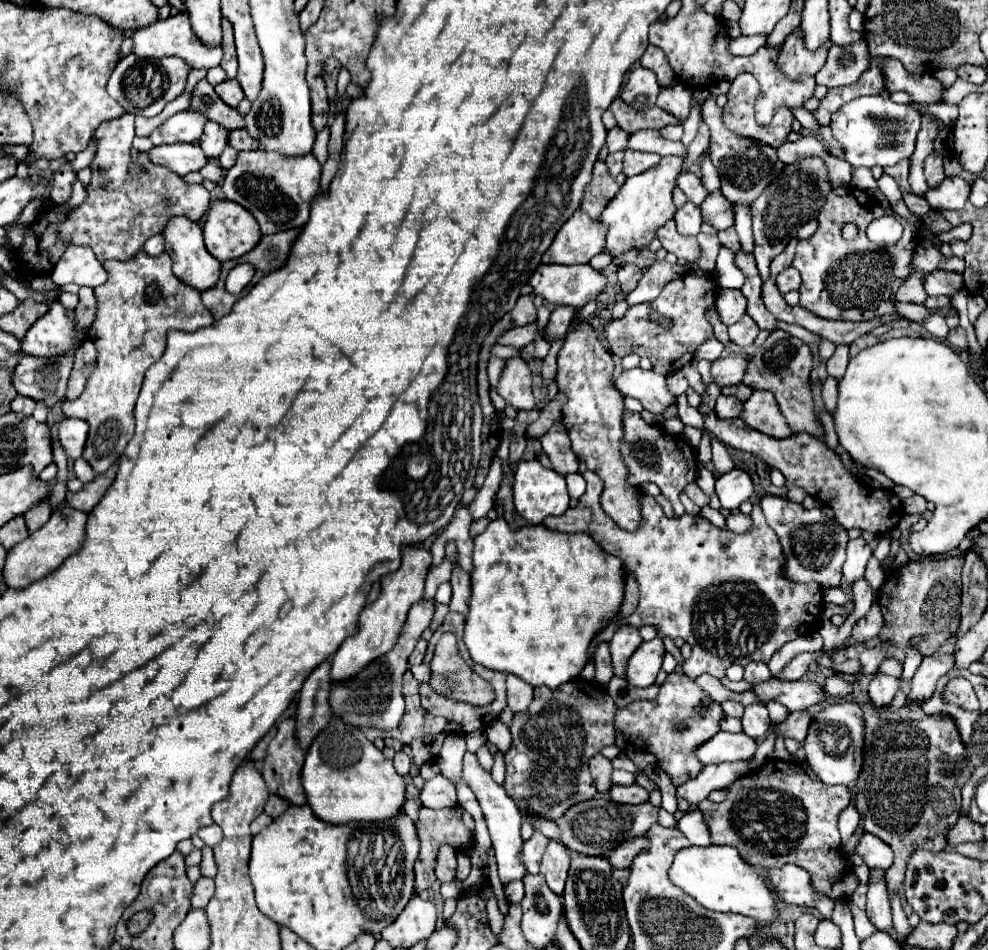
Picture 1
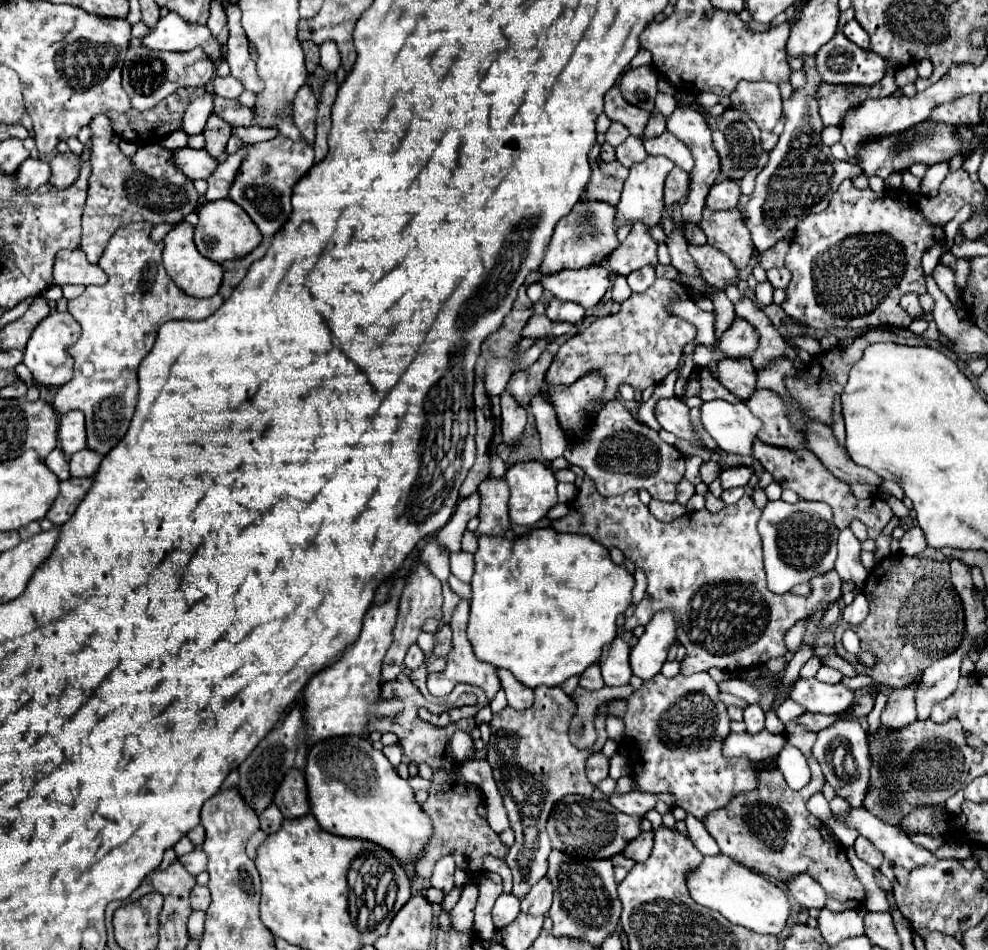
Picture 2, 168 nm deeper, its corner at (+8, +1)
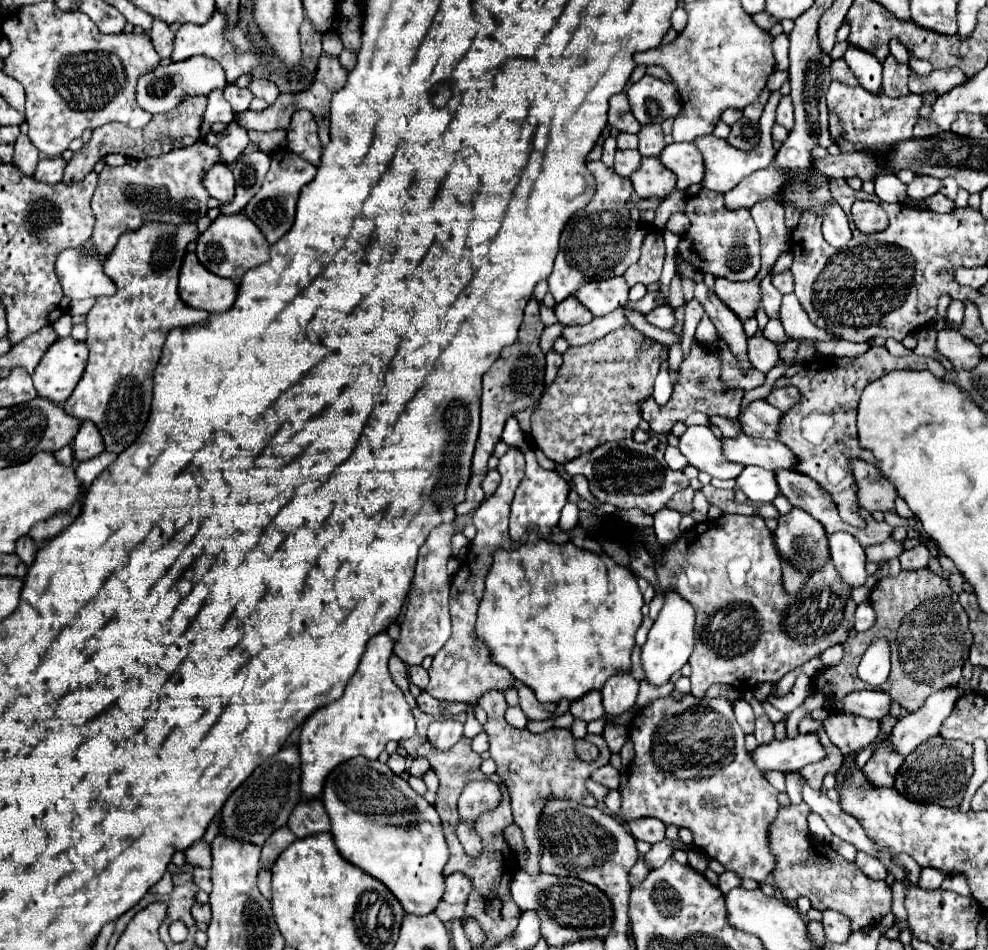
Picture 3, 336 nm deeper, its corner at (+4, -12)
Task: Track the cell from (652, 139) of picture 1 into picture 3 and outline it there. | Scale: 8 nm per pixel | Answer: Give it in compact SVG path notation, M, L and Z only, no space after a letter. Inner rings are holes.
M670 144L660 154L660 160L678 176L680 190L686 190L692 184L700 184L704 178L704 160L694 144Z

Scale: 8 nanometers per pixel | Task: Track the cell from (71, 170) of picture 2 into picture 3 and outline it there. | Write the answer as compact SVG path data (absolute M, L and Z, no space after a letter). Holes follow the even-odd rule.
M192 96L192 98L184 98L172 112L152 116L148 126L144 126L140 130L132 130L120 122L110 122L110 124L96 128L92 140L86 142L68 162L68 166L64 170L64 182L72 184L72 182L82 180L86 174L90 174L94 170L96 162L100 158L104 158L106 154L122 154L126 158L144 160L150 156L166 154L174 148L196 144L200 140L200 124L204 120L204 108L206 108L206 96Z

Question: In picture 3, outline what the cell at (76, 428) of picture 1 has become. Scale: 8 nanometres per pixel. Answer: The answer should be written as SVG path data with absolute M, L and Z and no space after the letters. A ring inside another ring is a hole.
M84 422L72 442L72 448L74 448L74 458L78 462L90 460L100 452L104 452L104 440L100 440L100 432L96 432L96 424Z

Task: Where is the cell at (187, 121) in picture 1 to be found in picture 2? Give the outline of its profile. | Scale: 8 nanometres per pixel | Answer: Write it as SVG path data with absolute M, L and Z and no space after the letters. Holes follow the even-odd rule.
M204 93L204 97L198 97L190 101L184 119L182 119L182 131L188 135L202 133L206 119L212 115L212 93Z

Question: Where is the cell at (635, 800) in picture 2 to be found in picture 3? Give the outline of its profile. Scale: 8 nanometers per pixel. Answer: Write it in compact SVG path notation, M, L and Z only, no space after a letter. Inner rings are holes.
M656 818L634 820L628 824L628 828L636 840L644 840L648 844L656 844L656 842L664 840L664 832L666 832L666 826Z

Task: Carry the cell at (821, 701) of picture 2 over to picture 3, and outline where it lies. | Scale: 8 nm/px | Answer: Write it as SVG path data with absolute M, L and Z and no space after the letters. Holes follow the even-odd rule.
M862 690L862 692L852 692L848 694L842 702L838 712L850 712L856 716L872 718L872 720L882 720L890 712L892 698L880 690Z

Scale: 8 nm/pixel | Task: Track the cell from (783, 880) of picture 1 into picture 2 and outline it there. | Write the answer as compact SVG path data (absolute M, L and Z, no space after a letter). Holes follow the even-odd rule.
M806 873L792 875L792 879L784 881L784 887L804 909L814 909L814 907L824 909L826 893L820 887L820 883L816 883L810 875L806 875Z

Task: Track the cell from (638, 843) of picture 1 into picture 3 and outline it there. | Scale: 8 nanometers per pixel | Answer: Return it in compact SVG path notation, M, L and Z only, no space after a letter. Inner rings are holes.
M666 838L666 840L654 844L654 846L650 848L650 852L644 856L644 860L646 860L646 864L650 864L652 868L660 868L666 860L672 858L672 854L674 854L676 850L688 852L690 848L692 848L690 844L684 844L684 842L680 842L680 840L668 840L668 838Z

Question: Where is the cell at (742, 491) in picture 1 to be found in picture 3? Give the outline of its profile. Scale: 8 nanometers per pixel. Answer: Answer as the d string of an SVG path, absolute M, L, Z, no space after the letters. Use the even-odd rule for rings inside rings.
M746 466L744 472L736 478L736 484L754 504L772 502L780 492L776 484L776 474L760 466Z

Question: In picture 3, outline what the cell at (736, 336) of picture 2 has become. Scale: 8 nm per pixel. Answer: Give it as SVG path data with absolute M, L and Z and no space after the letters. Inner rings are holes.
M762 336L748 340L748 356L750 356L752 366L756 370L764 372L764 374L770 372L778 364L778 360L780 360L778 346L774 342L762 338Z

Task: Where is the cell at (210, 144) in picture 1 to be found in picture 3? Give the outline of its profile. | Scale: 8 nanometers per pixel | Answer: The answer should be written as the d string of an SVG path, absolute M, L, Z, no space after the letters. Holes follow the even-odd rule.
M232 122L232 124L228 124L226 130L220 132L220 134L210 132L210 134L206 136L206 142L208 142L210 146L220 148L222 160L224 160L226 164L232 164L232 162L244 152L244 148L248 146L250 140L248 140L246 130L240 128L236 122Z

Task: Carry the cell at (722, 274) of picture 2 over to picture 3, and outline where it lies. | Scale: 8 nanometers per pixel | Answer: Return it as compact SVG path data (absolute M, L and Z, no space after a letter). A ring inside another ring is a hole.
M760 272L750 282L730 282L724 278L716 278L716 296L744 322L748 318L754 318L762 306L762 278L764 276Z

